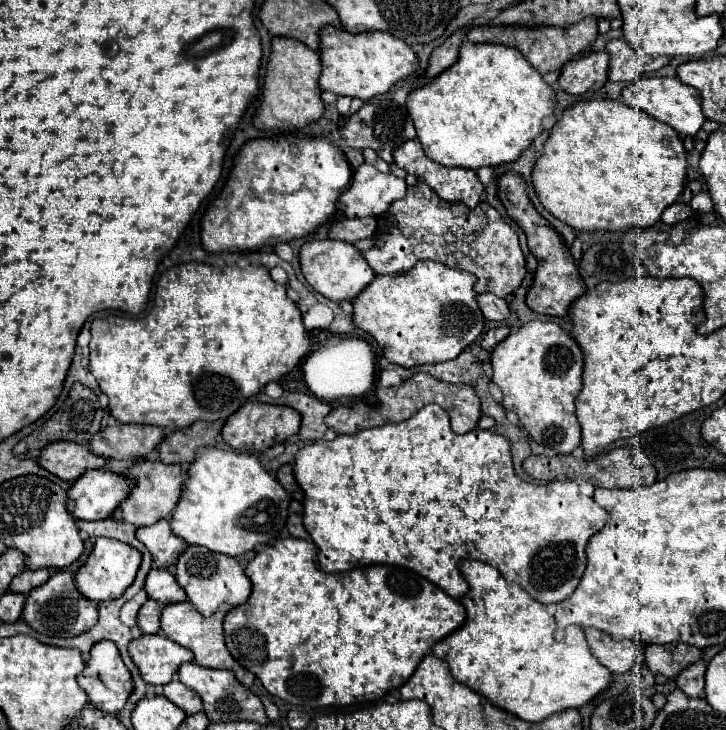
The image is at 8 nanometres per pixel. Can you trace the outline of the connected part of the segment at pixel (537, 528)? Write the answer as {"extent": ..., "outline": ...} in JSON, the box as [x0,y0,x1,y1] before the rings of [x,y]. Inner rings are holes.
{"extent":[295,404,609,604],"outline":[[[429,404],[425,408],[421,408],[415,416],[411,416],[405,422],[399,424],[385,424],[379,428],[371,428],[371,430],[363,430],[359,434],[347,436],[341,434],[331,442],[315,442],[315,444],[307,444],[305,448],[301,448],[295,456],[295,478],[301,484],[303,492],[305,492],[305,516],[303,516],[303,524],[307,528],[307,532],[311,534],[313,542],[319,546],[319,566],[325,572],[347,572],[351,568],[361,568],[367,564],[395,564],[395,566],[403,566],[403,568],[411,568],[413,572],[419,572],[423,578],[431,580],[433,584],[437,584],[439,588],[443,588],[443,592],[447,592],[453,598],[461,598],[469,586],[463,580],[461,572],[459,572],[459,562],[467,560],[467,558],[475,558],[481,562],[487,562],[491,566],[495,566],[505,578],[507,582],[517,582],[521,584],[537,602],[541,604],[551,604],[551,602],[561,602],[565,600],[579,584],[583,570],[585,570],[585,548],[589,544],[589,540],[607,524],[609,514],[605,508],[601,508],[593,498],[583,496],[579,492],[577,482],[573,480],[555,480],[549,484],[527,484],[523,482],[515,470],[513,470],[513,462],[511,462],[511,442],[509,438],[491,432],[491,430],[471,430],[467,434],[455,434],[449,426],[449,414],[439,406],[439,404]]]}

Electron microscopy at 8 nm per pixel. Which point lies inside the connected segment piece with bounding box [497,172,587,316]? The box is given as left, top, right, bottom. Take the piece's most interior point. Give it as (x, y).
(557, 283)

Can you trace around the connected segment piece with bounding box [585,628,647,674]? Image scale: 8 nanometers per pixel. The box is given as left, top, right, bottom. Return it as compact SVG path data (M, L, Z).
M585 628L585 636L591 646L591 652L613 674L629 672L635 664L643 662L643 648L647 648L647 644L643 644L643 642L615 640L613 636L609 636L597 628Z

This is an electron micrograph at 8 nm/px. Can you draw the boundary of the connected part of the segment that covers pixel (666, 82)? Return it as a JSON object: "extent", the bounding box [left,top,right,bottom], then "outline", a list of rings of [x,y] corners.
{"extent":[621,76,705,136],"outline":[[[659,76],[639,78],[623,90],[621,98],[623,98],[623,104],[641,108],[649,116],[673,126],[683,136],[695,136],[699,132],[699,128],[703,126],[703,122],[705,122],[705,116],[701,112],[699,92],[693,86],[683,84],[679,78],[659,78]]]}

